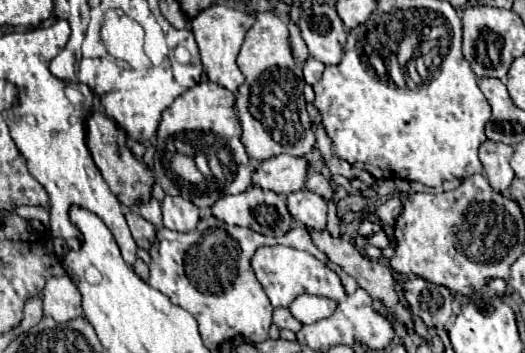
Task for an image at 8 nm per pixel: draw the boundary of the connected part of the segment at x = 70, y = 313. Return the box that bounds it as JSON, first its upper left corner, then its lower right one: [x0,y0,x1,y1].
[42,276,84,324]

